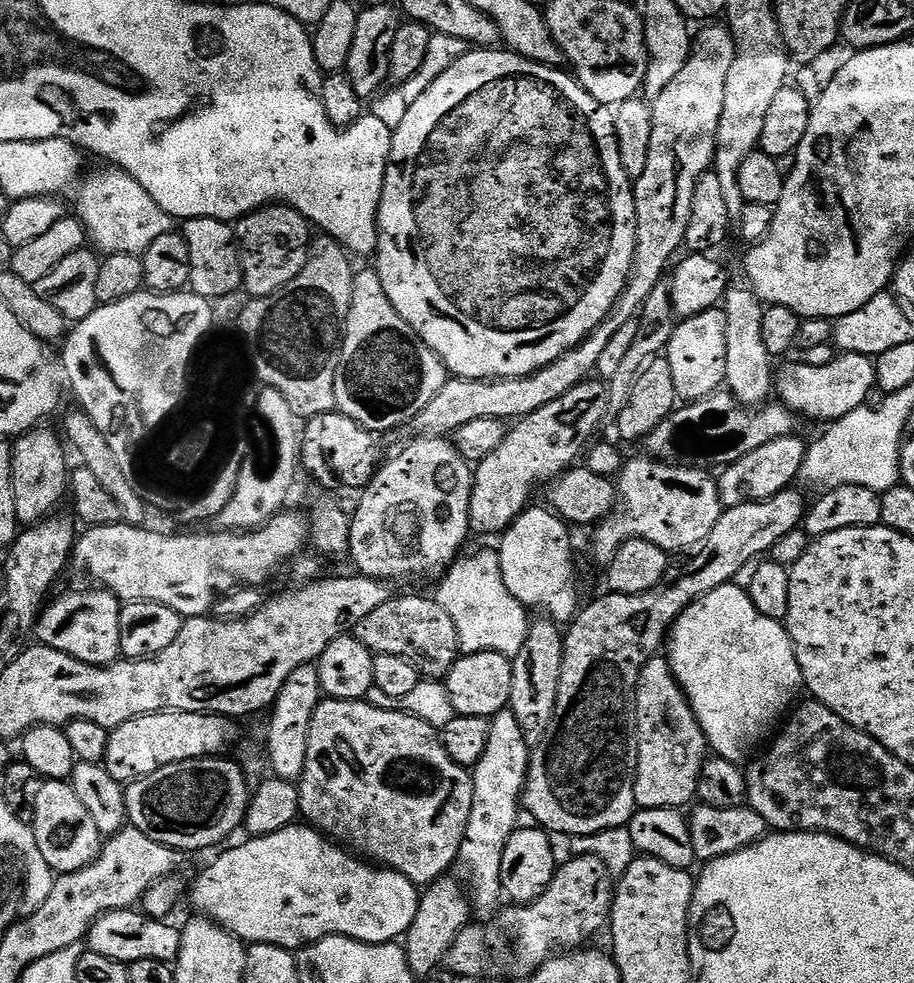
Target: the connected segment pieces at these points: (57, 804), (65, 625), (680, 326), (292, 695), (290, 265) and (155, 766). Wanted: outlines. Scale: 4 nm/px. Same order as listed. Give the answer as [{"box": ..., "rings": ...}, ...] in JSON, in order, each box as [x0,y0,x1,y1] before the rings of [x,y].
[{"box":[31,780,102,874],"rings":[[[44,780],[41,783],[37,797],[33,800],[31,825],[38,850],[42,850],[42,858],[46,858],[46,862],[57,874],[82,870],[82,866],[90,866],[90,862],[94,862],[94,858],[98,858],[102,847],[102,837],[98,825],[94,823],[94,818],[87,813],[86,806],[82,806],[78,794],[74,794],[68,780]]]},{"box":[35,586,122,666],"rings":[[[88,586],[85,592],[64,592],[57,600],[49,599],[44,604],[40,618],[36,622],[35,639],[39,643],[50,646],[62,654],[70,654],[70,658],[78,658],[78,662],[86,662],[90,666],[106,666],[121,659],[120,654],[120,610],[122,601],[99,586]]]},{"box":[666,307,726,402],"rings":[[[719,307],[697,316],[681,319],[676,325],[666,349],[674,390],[681,401],[691,402],[721,391],[724,384],[724,355],[726,354],[726,318]]]},{"box":[266,664,322,781],"rings":[[[316,664],[298,666],[290,678],[286,678],[286,686],[272,703],[268,720],[268,744],[266,743],[266,764],[271,775],[278,780],[299,781],[304,775],[306,766],[306,742],[310,734],[310,722],[314,718],[314,710],[322,699],[320,675]]]},{"box":[235,204,314,298],"rings":[[[270,204],[235,221],[236,242],[240,246],[240,266],[244,269],[243,291],[255,298],[274,294],[286,282],[298,278],[298,270],[306,266],[314,229],[301,212],[287,204]]]},{"box":[104,712,235,785],"rings":[[[155,712],[134,718],[130,722],[122,722],[122,726],[111,729],[108,734],[104,769],[122,785],[133,784],[138,778],[146,778],[146,774],[154,774],[154,770],[162,770],[162,766],[170,766],[187,760],[203,760],[205,757],[216,758],[228,748],[228,744],[235,745],[235,719],[226,716],[213,716],[210,712]]]}]

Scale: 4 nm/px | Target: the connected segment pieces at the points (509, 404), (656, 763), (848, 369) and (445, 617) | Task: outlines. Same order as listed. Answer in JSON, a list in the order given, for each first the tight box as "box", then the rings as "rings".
[{"box":[411,22,736,438],"rings":[[[716,22],[701,28],[704,29],[700,33],[695,33],[685,66],[651,101],[654,134],[650,134],[650,158],[646,158],[642,178],[634,181],[636,249],[632,273],[628,275],[626,286],[610,314],[578,347],[534,374],[505,380],[450,378],[442,390],[430,398],[430,406],[423,408],[411,420],[413,433],[448,438],[458,430],[458,426],[466,426],[466,422],[474,422],[474,418],[515,422],[534,414],[534,410],[542,410],[542,406],[550,406],[550,402],[562,398],[562,394],[570,394],[574,386],[589,379],[595,373],[598,357],[613,334],[626,322],[639,317],[654,286],[665,279],[673,263],[672,255],[685,247],[686,226],[690,226],[690,206],[694,203],[694,186],[698,186],[698,178],[713,167],[716,158],[718,122],[722,119],[722,102],[726,99],[726,74],[730,74],[730,66],[734,62],[736,43],[732,31],[723,23]]]},{"box":[634,655,710,809],"rings":[[[663,655],[651,656],[638,674],[636,687],[638,766],[634,778],[637,809],[678,808],[697,799],[698,778],[710,749],[698,718]]]},{"box":[774,352,876,422],"rings":[[[845,352],[836,355],[826,366],[810,366],[803,362],[788,364],[774,376],[774,392],[797,417],[833,422],[851,411],[867,405],[868,395],[876,388],[876,366],[873,357]]]},{"box":[354,595,461,678],"rings":[[[393,595],[392,600],[386,602],[386,606],[378,606],[378,610],[366,614],[366,618],[362,618],[362,622],[356,624],[354,635],[356,640],[362,642],[362,646],[366,646],[373,654],[405,656],[424,678],[447,677],[448,672],[454,666],[456,657],[461,655],[454,618],[450,618],[450,614],[446,614],[446,610],[442,610],[440,601],[436,598],[427,600],[424,596]]]}]

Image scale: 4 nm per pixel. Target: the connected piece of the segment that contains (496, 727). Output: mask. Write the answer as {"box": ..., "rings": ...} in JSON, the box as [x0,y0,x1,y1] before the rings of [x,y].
{"box":[458,710,532,910],"rings":[[[511,710],[499,712],[488,721],[490,738],[486,750],[471,769],[474,782],[474,806],[470,810],[470,822],[466,822],[466,834],[460,847],[458,868],[464,871],[463,883],[470,893],[470,899],[477,909],[496,910],[502,904],[500,875],[502,874],[502,850],[514,834],[522,817],[524,783],[528,777],[528,763],[532,748],[518,726]]]}

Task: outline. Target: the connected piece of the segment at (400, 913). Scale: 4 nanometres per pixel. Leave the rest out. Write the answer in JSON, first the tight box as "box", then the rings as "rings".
{"box":[190,826,421,950],"rings":[[[293,826],[286,830],[278,830],[274,834],[248,838],[245,839],[245,844],[240,844],[237,848],[232,848],[229,852],[222,853],[193,884],[190,884],[190,900],[192,896],[193,906],[200,911],[197,913],[201,917],[215,920],[220,927],[245,942],[273,944],[274,946],[282,946],[283,948],[293,950],[299,950],[309,944],[314,944],[317,940],[327,936],[348,936],[351,940],[357,940],[363,944],[391,944],[399,941],[414,922],[414,914],[418,914],[421,889],[417,885],[412,884],[410,878],[406,878],[401,872],[395,872],[392,868],[377,866],[357,858],[353,853],[341,847],[341,845],[329,840],[323,832],[318,832],[311,826],[300,827]]]}

